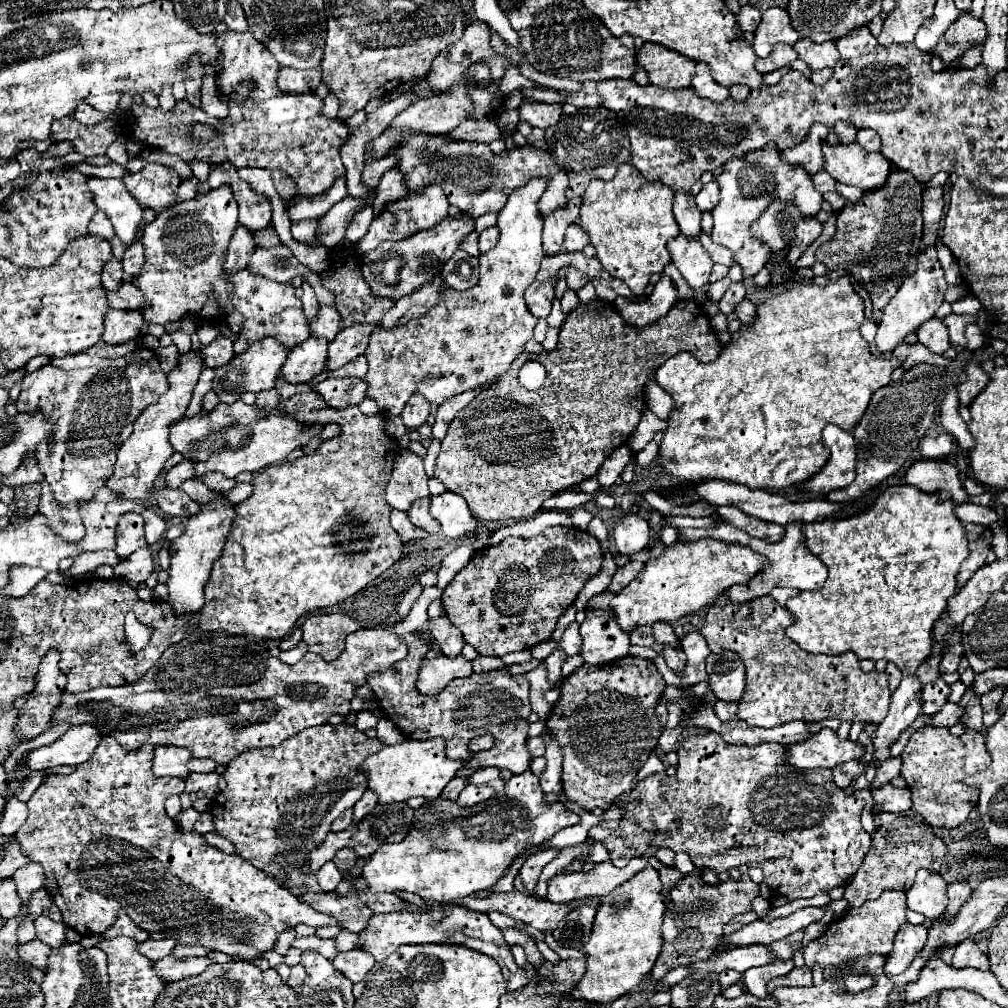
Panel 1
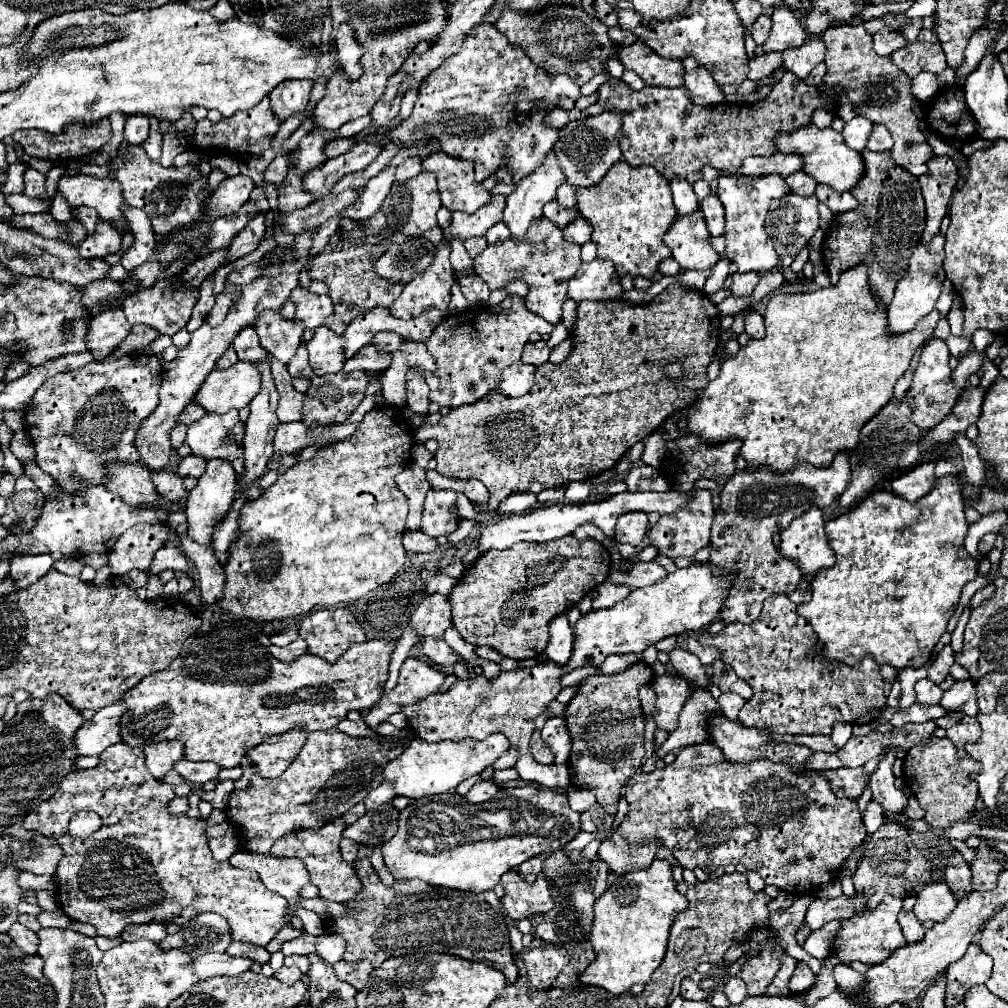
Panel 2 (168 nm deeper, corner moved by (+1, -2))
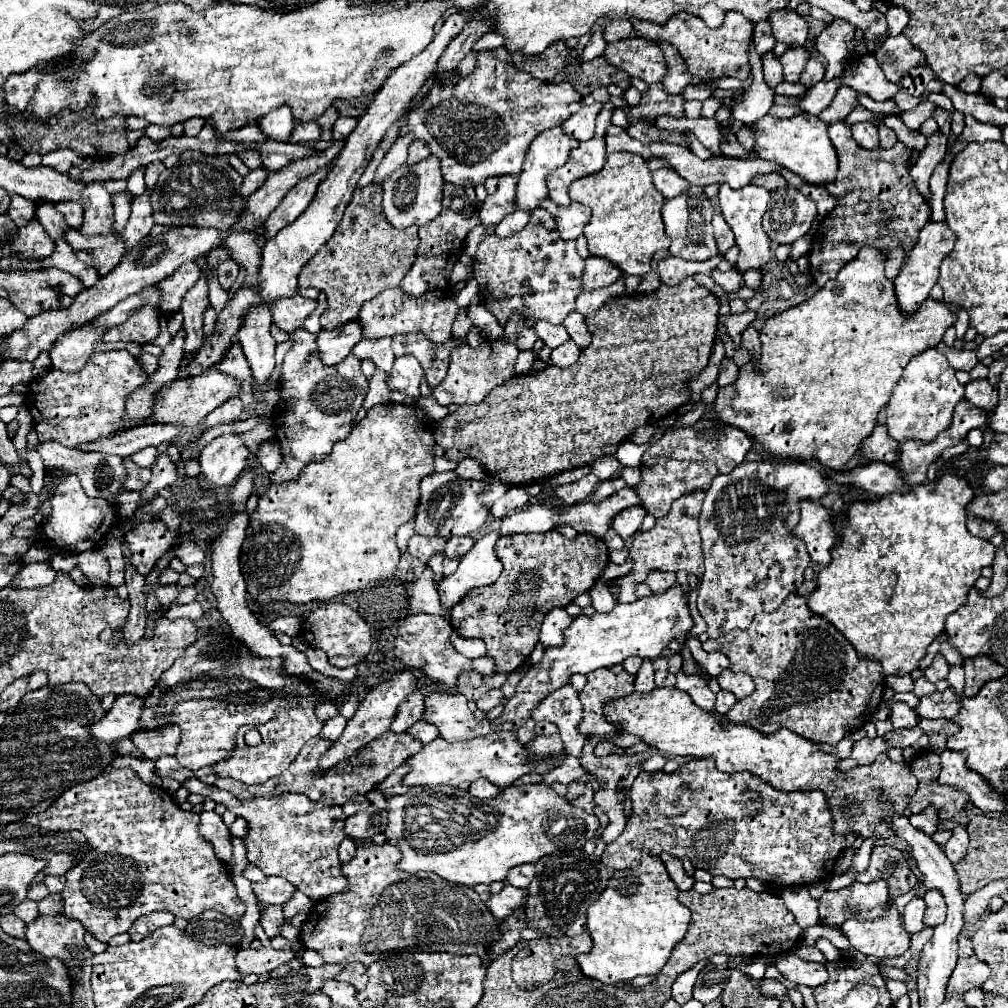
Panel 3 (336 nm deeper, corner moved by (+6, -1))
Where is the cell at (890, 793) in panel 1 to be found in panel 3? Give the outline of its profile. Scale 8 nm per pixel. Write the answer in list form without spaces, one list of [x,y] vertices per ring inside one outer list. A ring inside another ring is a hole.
[[[929,805],[929,807],[925,807],[921,813],[911,815],[909,821],[911,821],[913,827],[925,831],[927,835],[933,835],[933,833],[937,831],[937,827],[939,827],[939,811],[937,811],[937,807]]]

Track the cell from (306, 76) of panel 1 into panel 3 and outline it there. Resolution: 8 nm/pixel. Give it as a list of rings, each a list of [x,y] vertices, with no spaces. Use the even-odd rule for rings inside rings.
[[[279,107],[277,111],[271,111],[265,119],[259,121],[259,129],[267,139],[287,143],[295,125],[293,125],[293,115],[289,107]]]

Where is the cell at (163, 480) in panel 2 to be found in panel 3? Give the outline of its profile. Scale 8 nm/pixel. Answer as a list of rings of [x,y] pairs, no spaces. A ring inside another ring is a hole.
[[[123,457],[123,465],[125,465],[125,481],[123,481],[123,487],[127,491],[141,491],[147,483],[149,483],[149,477],[151,477],[151,469],[149,467],[139,467],[131,461],[131,457]]]

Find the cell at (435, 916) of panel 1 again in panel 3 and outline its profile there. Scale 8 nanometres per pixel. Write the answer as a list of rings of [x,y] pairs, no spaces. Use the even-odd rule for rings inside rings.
[[[363,843],[357,847],[357,855],[349,861],[349,863],[343,863],[343,877],[347,877],[347,887],[335,895],[331,895],[329,899],[321,899],[315,909],[311,909],[311,917],[309,921],[301,927],[301,937],[299,941],[303,943],[305,949],[313,949],[317,953],[321,953],[323,961],[325,963],[341,963],[341,965],[347,965],[347,963],[353,963],[353,961],[359,961],[363,963],[365,967],[369,967],[371,963],[375,963],[377,959],[385,959],[387,955],[391,953],[403,953],[403,951],[409,951],[409,953],[417,953],[417,951],[449,951],[449,953],[459,953],[459,955],[479,955],[481,961],[487,965],[489,957],[487,957],[487,949],[501,937],[499,935],[499,921],[493,919],[491,911],[485,907],[485,903],[479,899],[479,895],[465,887],[465,885],[457,885],[457,883],[449,883],[445,879],[441,879],[439,875],[433,875],[433,873],[405,873],[397,867],[401,859],[401,851],[391,845],[391,843],[383,843],[383,845],[375,845],[375,843]]]

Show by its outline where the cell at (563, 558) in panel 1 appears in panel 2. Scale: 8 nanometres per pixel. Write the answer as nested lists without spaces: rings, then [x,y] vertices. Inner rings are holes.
[[[564,536],[550,544],[522,542],[506,550],[484,552],[464,570],[454,590],[448,594],[452,622],[472,646],[490,646],[502,656],[524,660],[538,658],[550,638],[550,622],[574,608],[592,588],[600,586],[610,574],[610,554],[594,540]]]

